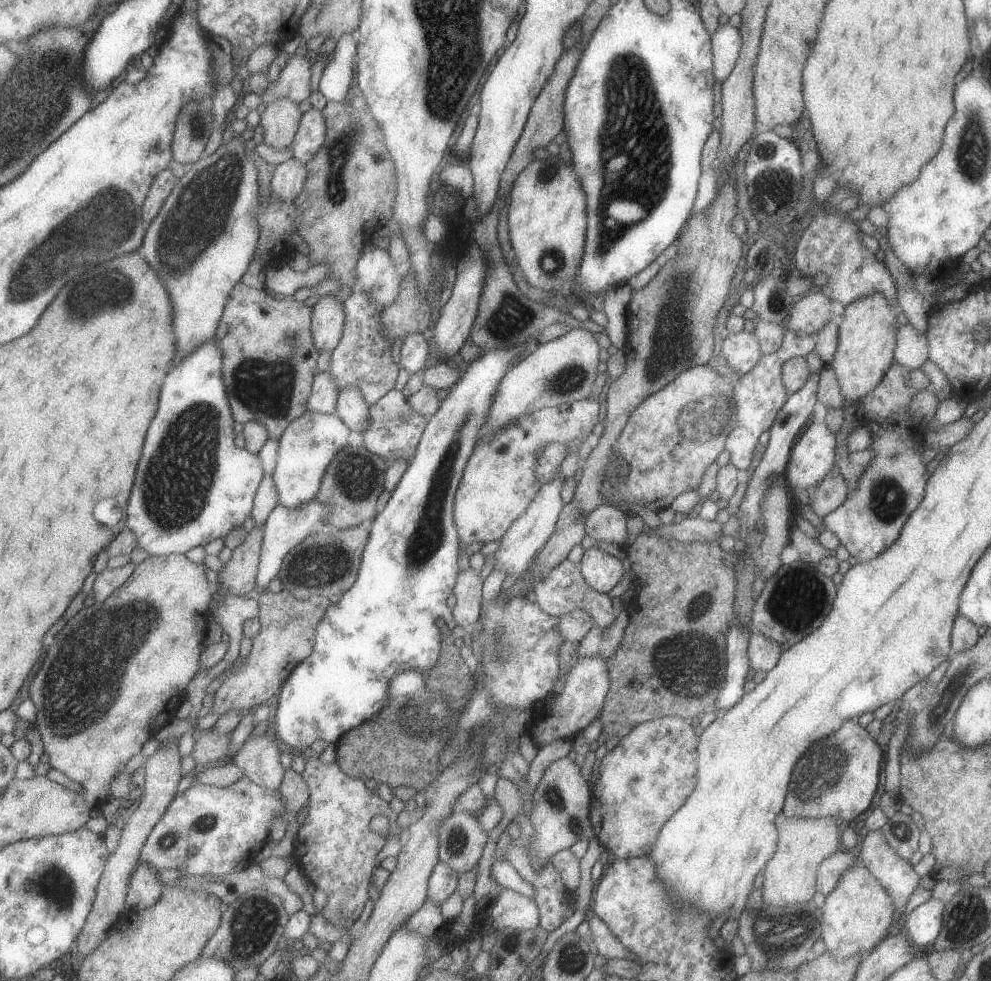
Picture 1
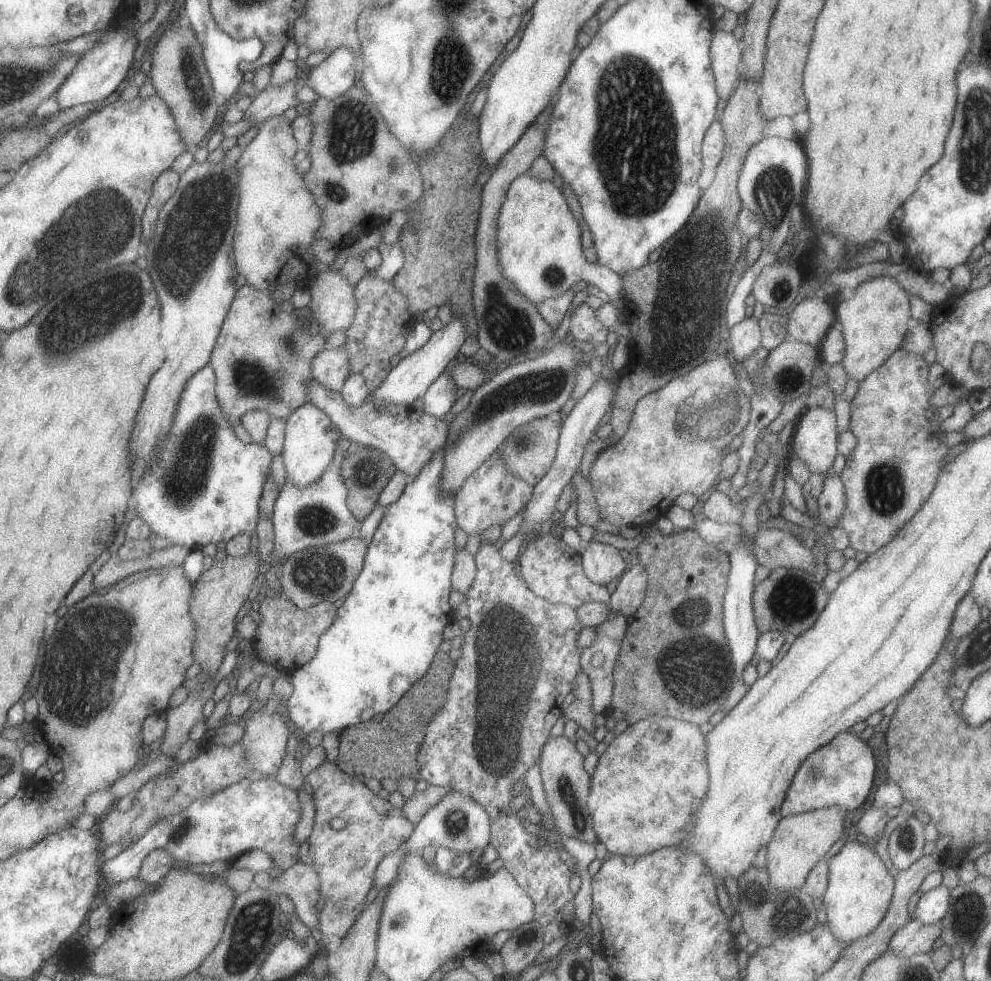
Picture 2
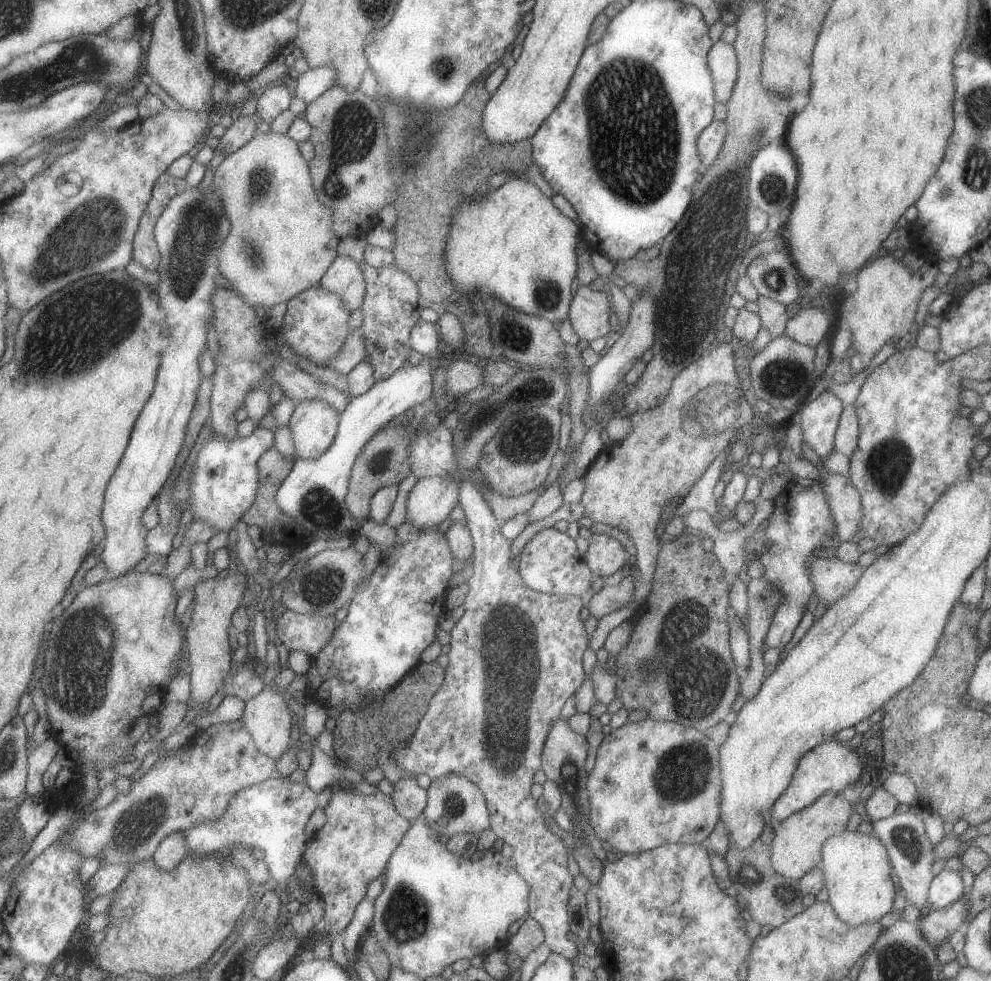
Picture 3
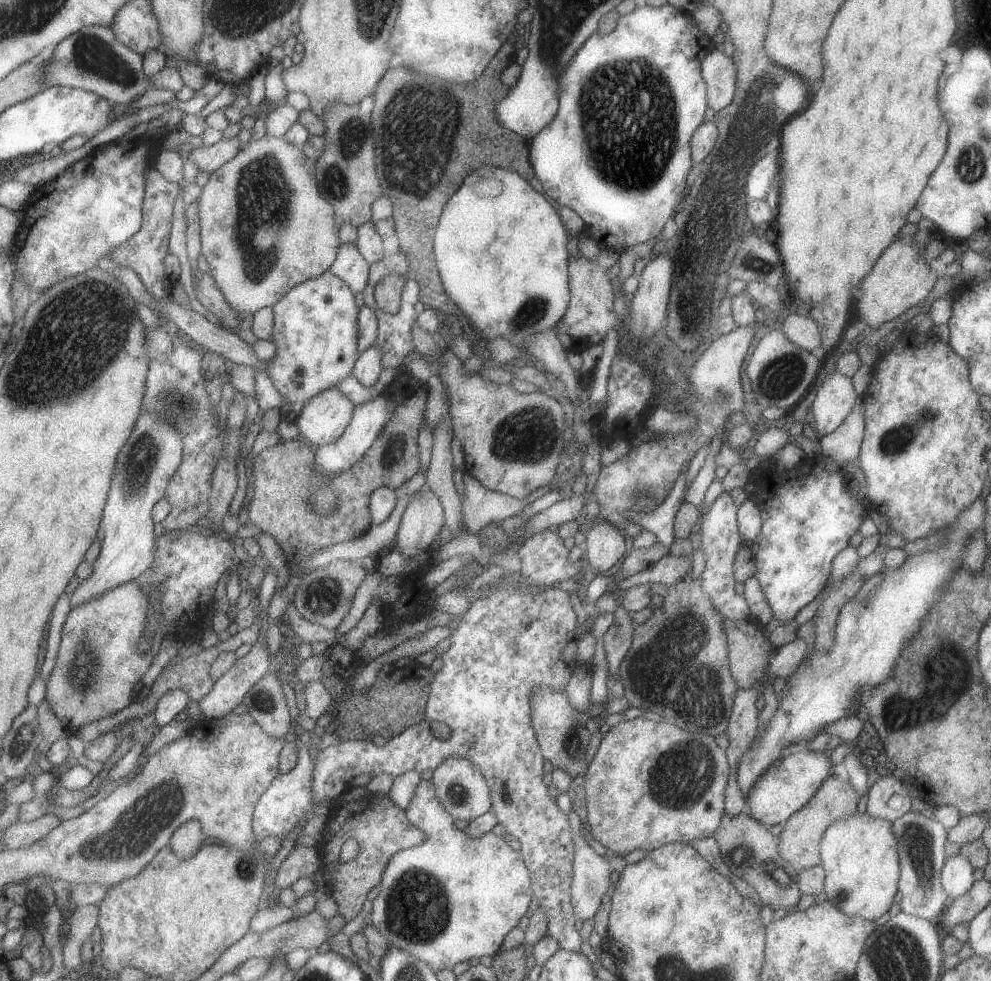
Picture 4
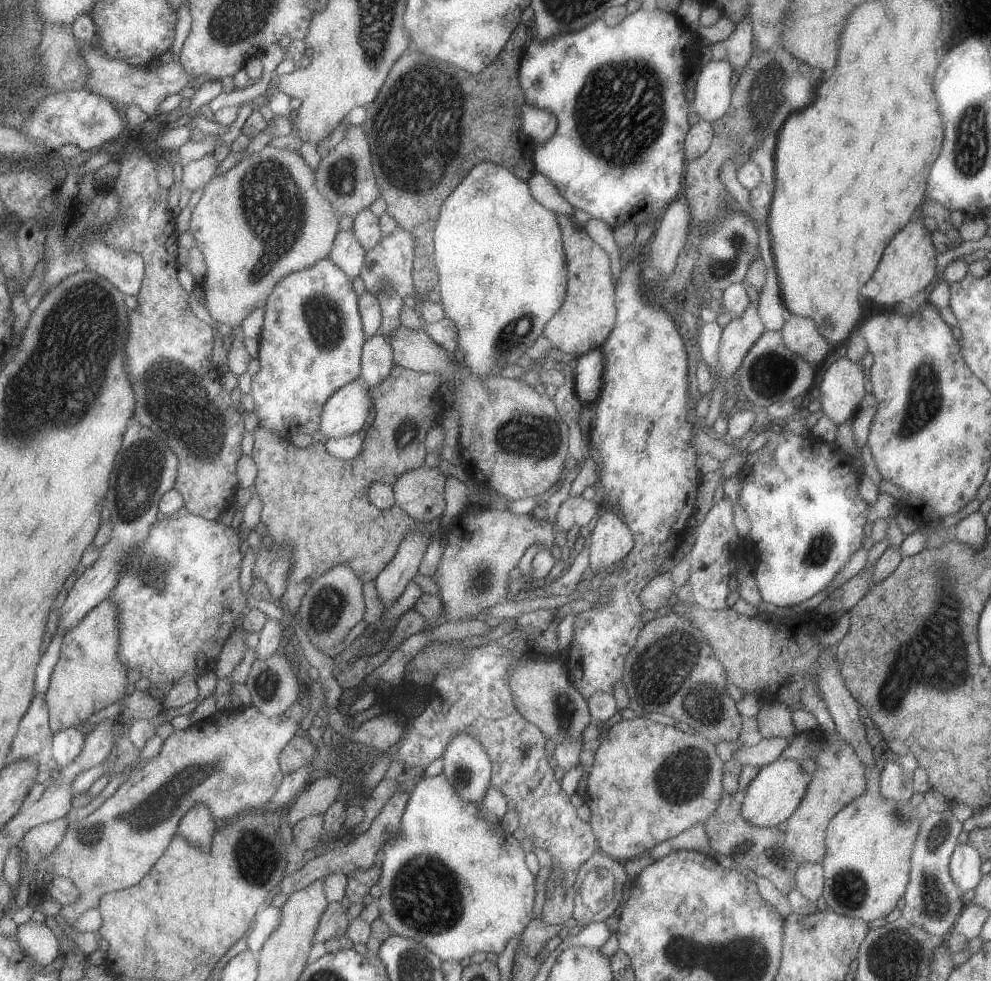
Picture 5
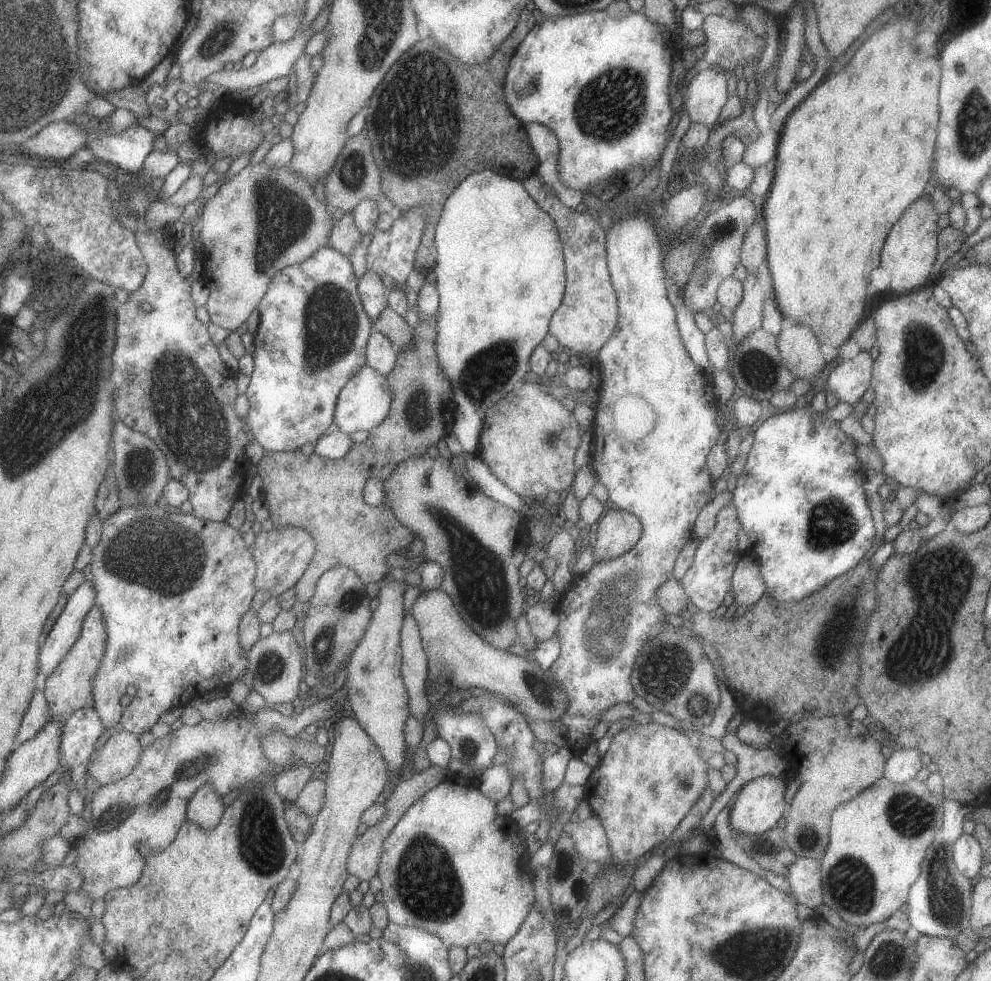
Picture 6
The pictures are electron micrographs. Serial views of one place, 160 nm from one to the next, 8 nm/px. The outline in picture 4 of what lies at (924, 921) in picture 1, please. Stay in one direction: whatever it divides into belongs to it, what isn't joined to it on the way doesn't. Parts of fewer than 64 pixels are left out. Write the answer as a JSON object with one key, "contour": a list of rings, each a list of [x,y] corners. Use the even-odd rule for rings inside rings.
{"contour":[[[962,853],[945,860],[941,881],[943,889],[947,892],[949,902],[972,888],[975,881],[974,871],[973,864]]]}

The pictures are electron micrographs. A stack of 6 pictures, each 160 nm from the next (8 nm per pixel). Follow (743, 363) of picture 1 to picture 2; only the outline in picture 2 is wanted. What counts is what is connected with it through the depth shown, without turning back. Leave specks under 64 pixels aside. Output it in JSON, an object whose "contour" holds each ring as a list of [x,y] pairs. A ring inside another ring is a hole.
{"contour":[[[746,317],[730,328],[729,348],[736,360],[742,362],[761,346],[761,330],[754,317]]]}

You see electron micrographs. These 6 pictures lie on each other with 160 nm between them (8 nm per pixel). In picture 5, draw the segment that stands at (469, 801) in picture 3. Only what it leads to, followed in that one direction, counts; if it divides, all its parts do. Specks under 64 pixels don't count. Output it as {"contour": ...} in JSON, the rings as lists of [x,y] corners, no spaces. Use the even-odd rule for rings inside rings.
{"contour":[[[459,734],[453,741],[450,741],[445,759],[447,760],[445,774],[451,778],[456,790],[459,790],[460,794],[470,802],[482,802],[488,785],[491,784],[492,774],[492,761],[482,743],[471,734]]]}

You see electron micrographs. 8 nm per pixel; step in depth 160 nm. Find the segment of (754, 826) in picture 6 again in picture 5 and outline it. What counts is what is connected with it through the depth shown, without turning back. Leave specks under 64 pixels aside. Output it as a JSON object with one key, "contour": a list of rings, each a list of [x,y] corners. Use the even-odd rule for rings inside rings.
{"contour":[[[779,758],[761,767],[756,777],[749,783],[742,800],[742,816],[755,827],[776,827],[788,820],[802,802],[810,776],[804,774],[800,763],[794,759]]]}

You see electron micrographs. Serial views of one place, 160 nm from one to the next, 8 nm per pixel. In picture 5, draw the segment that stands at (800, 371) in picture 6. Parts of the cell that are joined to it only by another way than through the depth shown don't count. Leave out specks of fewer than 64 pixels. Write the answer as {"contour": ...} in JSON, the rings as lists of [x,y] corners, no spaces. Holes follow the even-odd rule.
{"contour":[[[789,314],[781,331],[784,344],[814,367],[826,358],[832,347],[820,334],[817,324],[808,317]]]}

